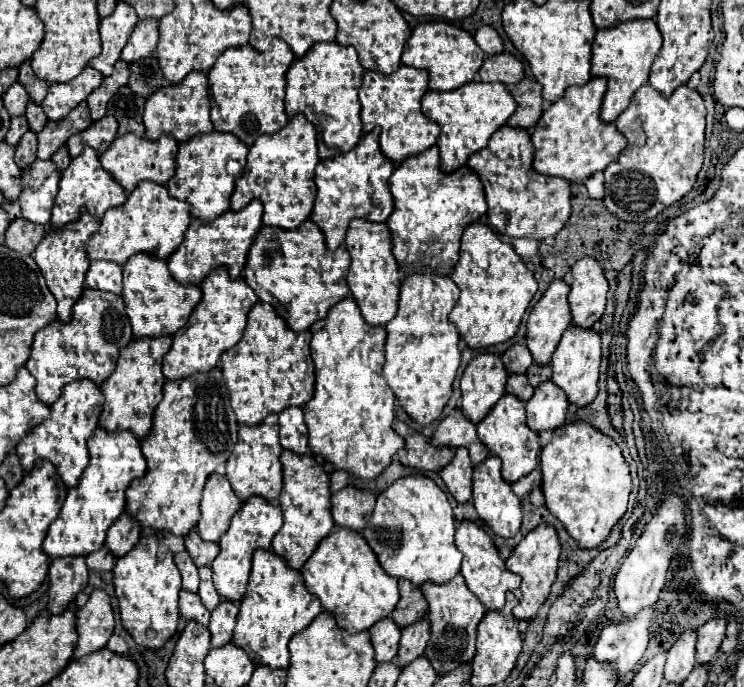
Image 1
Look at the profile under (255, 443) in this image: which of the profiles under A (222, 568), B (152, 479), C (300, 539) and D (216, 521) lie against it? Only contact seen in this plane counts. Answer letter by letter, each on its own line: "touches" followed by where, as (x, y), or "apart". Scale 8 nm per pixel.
A: touches (260, 497)
B: touches (234, 445)
C: touches (282, 476)
D: touches (233, 489)

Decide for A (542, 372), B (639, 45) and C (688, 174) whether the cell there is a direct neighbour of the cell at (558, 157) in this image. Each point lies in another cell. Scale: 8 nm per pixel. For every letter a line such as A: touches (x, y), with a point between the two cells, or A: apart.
A: apart
B: touches (602, 99)
C: touches (625, 146)

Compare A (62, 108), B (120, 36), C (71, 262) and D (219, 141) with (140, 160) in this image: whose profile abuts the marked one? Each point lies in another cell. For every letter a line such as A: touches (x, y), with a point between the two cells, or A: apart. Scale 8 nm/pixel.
A: apart
B: apart
C: apart
D: touches (175, 163)

